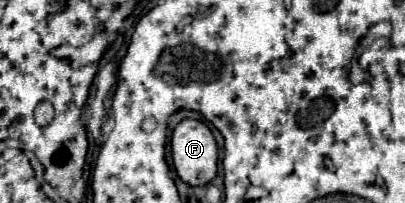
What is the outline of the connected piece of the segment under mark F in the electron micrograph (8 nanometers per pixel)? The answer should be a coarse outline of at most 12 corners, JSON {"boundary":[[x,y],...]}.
{"boundary":[[197,119],[171,137],[181,181],[203,187],[217,175],[217,141]]}

